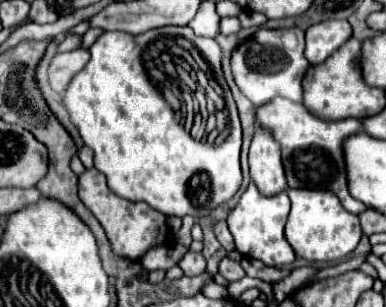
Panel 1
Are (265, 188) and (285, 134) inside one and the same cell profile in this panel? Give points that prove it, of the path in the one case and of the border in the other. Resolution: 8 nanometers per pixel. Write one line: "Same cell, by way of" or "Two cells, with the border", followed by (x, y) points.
Two cells, with the border (257, 124), (272, 130), (276, 140), (280, 143), (287, 187)

